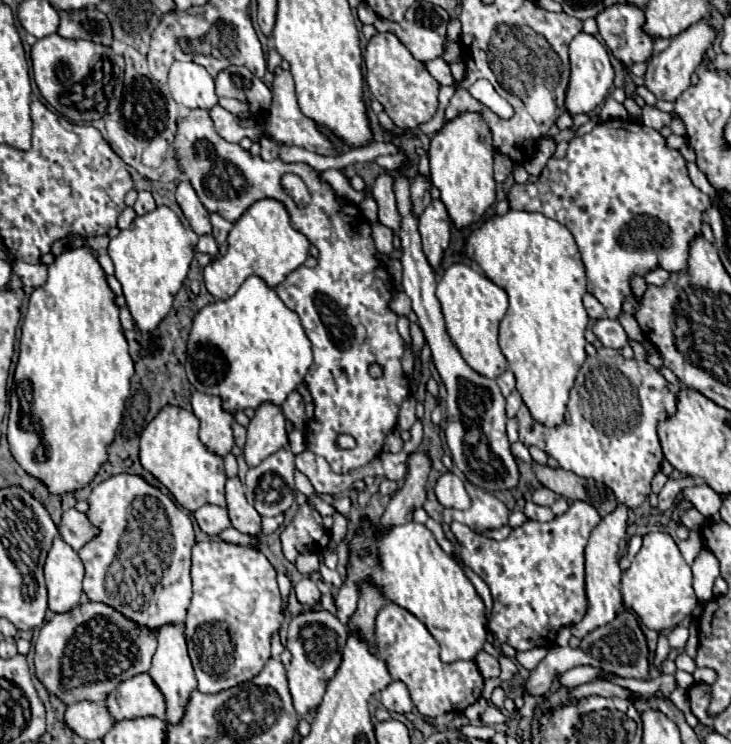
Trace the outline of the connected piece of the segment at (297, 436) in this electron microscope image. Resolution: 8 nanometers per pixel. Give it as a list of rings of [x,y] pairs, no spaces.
[[[295,428],[291,430],[291,434],[289,434],[289,446],[291,446],[291,451],[295,452],[301,452],[301,450],[306,449],[305,444],[305,436],[304,434],[301,434],[301,432],[297,432]]]

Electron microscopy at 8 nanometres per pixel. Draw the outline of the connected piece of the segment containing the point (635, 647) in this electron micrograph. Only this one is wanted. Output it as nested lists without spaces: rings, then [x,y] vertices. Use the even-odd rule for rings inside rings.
[[[623,608],[615,616],[613,622],[589,632],[581,640],[579,648],[569,648],[569,646],[563,648],[559,644],[553,644],[547,650],[547,656],[541,660],[541,664],[531,672],[525,688],[531,694],[543,696],[551,688],[551,682],[559,674],[575,668],[575,666],[593,666],[593,668],[599,668],[603,672],[609,672],[609,674],[615,674],[615,676],[621,676],[621,678],[647,680],[647,676],[649,676],[649,648],[647,648],[647,638],[641,630],[641,624],[639,624],[637,616],[631,610]]]

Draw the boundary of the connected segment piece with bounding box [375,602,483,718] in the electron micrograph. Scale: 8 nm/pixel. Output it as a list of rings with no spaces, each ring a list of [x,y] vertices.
[[[393,602],[385,604],[375,622],[375,638],[379,658],[385,660],[391,678],[407,684],[411,700],[423,716],[435,718],[445,712],[463,712],[481,698],[483,676],[477,664],[473,660],[459,660],[451,664],[443,662],[439,658],[437,640],[429,634],[425,624],[405,608]]]

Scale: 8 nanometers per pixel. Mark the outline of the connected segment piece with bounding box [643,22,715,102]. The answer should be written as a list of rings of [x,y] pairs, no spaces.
[[[705,22],[693,24],[683,34],[671,38],[671,44],[661,54],[657,54],[651,62],[647,62],[647,72],[643,76],[645,88],[651,90],[659,100],[669,100],[669,102],[677,100],[681,92],[689,88],[689,78],[699,66],[699,62],[703,60],[703,54],[711,48],[713,40],[715,40],[715,28],[707,26]]]

